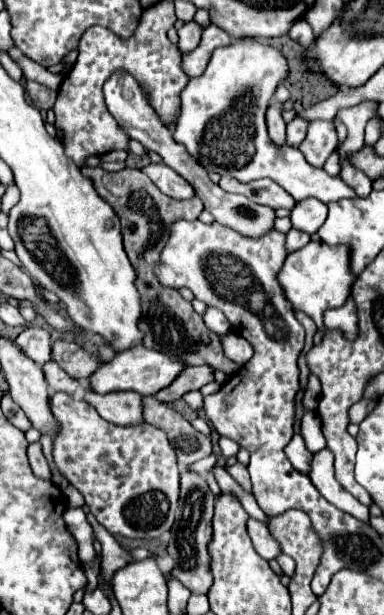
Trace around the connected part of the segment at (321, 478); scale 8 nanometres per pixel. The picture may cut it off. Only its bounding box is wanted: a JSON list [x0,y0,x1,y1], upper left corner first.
[310,447,368,521]

